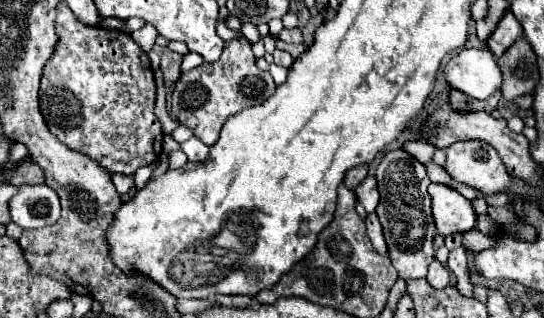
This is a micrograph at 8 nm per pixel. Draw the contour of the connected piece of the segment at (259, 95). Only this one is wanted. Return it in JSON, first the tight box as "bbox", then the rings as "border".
{"bbox":[172,40,276,146],"border":[[[232,40],[224,44],[224,52],[218,62],[214,64],[204,62],[198,68],[180,76],[172,94],[172,112],[180,120],[180,124],[192,128],[194,136],[198,136],[206,146],[212,146],[218,140],[220,128],[228,116],[248,106],[262,104],[274,94],[274,90],[276,84],[270,72],[262,72],[256,66],[250,42]]]}

